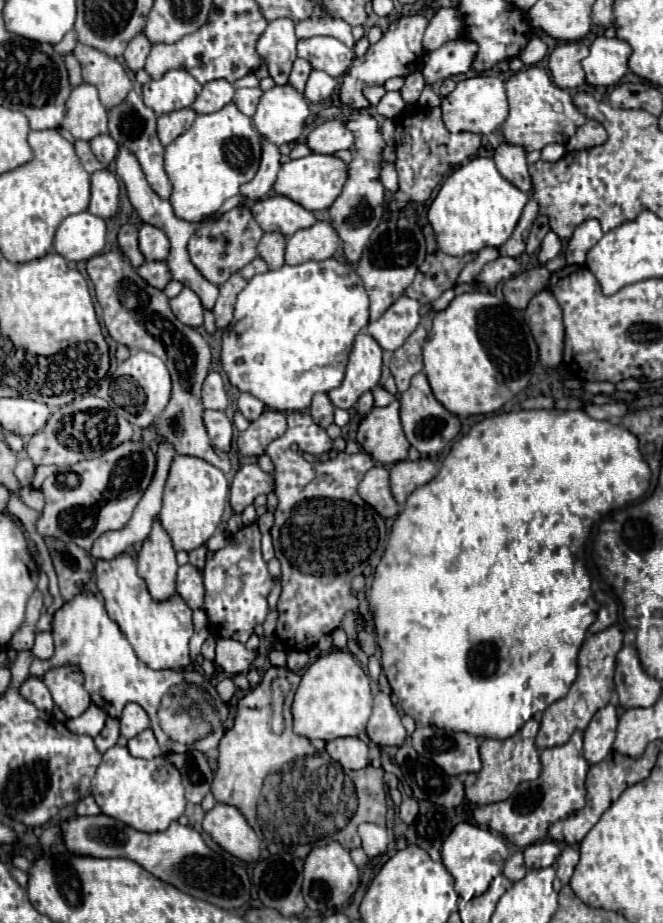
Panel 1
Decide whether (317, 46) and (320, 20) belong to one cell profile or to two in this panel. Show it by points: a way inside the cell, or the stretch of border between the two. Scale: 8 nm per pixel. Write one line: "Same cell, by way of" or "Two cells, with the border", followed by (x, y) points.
Two cells, with the border (298, 40), (319, 35), (329, 36), (335, 37), (335, 39), (344, 43), (347, 47), (353, 48)

